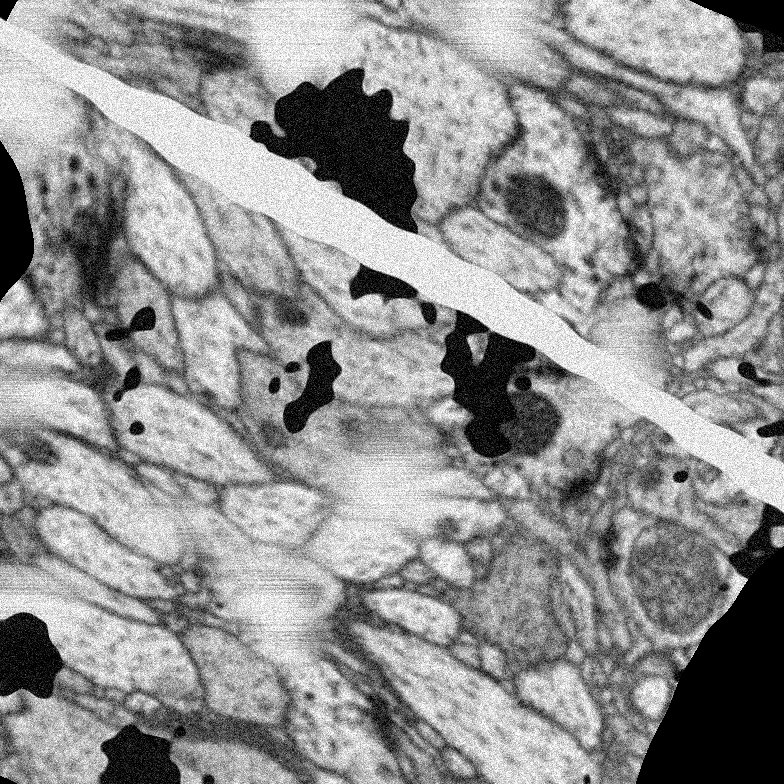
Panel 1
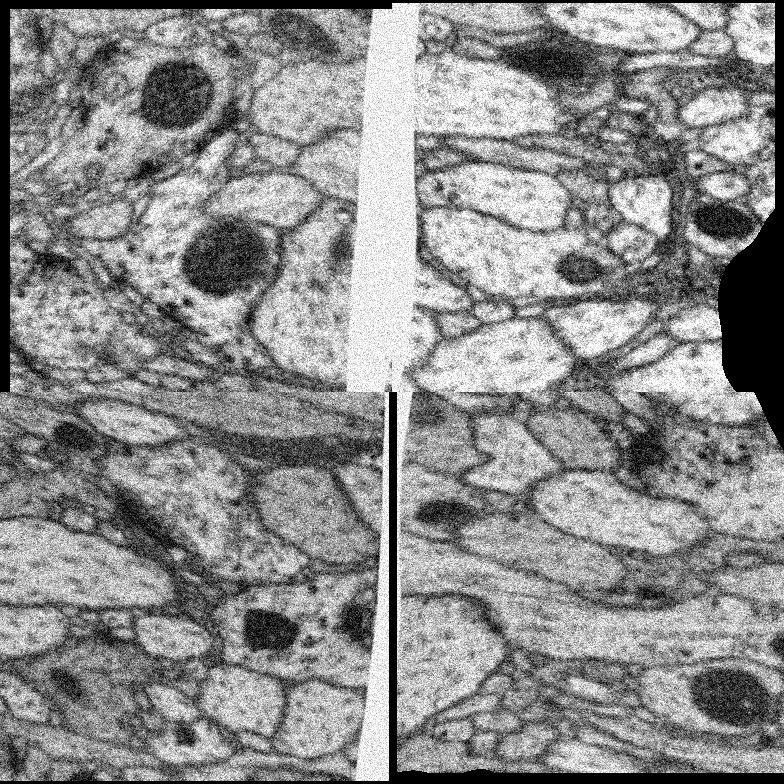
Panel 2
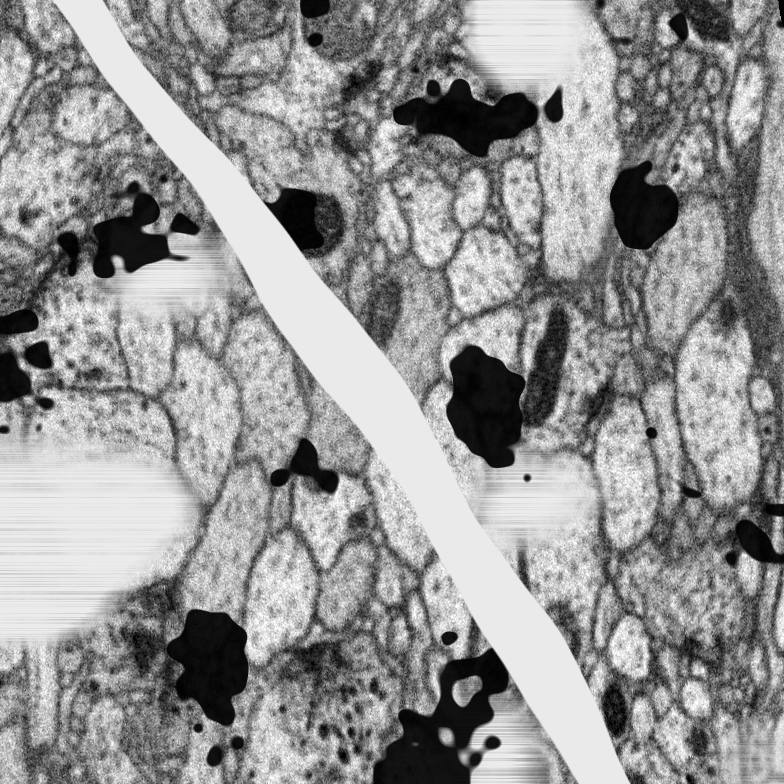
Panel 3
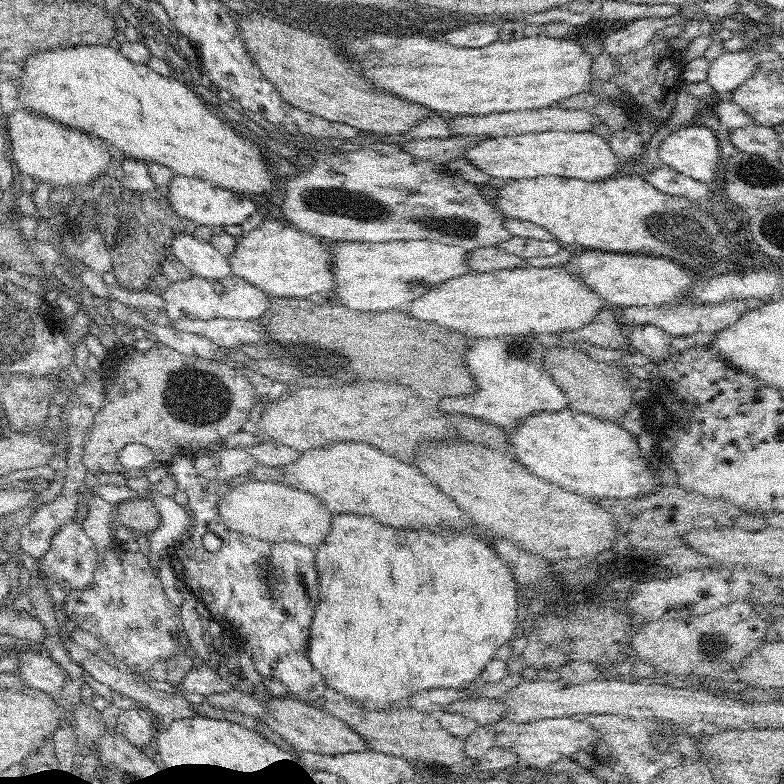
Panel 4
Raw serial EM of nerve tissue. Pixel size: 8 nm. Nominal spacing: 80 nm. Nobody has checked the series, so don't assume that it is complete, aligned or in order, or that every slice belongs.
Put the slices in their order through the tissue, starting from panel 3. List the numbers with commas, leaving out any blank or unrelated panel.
3, 4, 1, 2

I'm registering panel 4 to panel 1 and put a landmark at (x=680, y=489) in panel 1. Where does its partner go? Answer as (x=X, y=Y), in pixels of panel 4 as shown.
(x=11, y=400)

